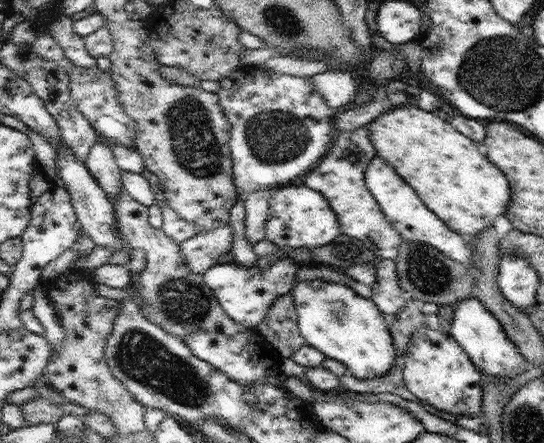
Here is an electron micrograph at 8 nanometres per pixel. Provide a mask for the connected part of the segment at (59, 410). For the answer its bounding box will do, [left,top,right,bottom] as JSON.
[20,396,90,426]

